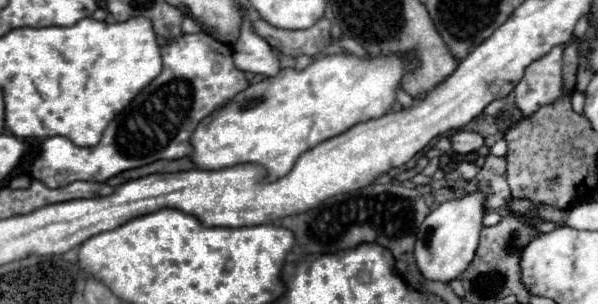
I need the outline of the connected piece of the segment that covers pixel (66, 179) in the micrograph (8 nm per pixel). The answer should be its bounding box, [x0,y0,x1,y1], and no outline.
[31,32,249,188]

